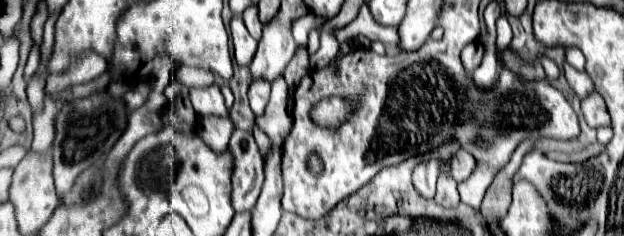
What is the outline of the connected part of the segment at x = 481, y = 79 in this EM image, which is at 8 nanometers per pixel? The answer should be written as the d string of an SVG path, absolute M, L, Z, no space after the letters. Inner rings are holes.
M484 54L482 64L472 72L472 78L478 86L490 88L496 82L496 72L498 72L498 60L496 54Z

